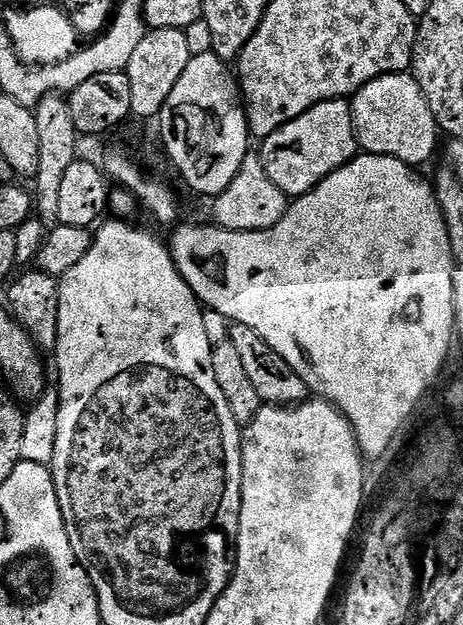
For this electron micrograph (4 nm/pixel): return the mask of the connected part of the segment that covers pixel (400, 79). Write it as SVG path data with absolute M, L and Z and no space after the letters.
M387 74L369 80L354 93L349 101L354 138L363 153L396 158L405 164L417 166L433 154L440 132L413 75L398 75Z

